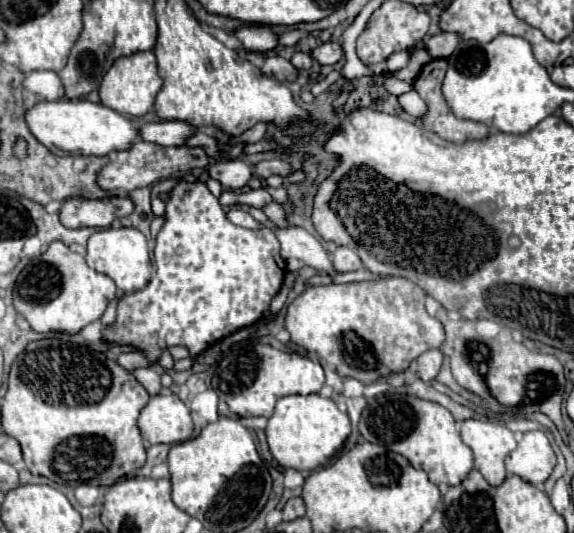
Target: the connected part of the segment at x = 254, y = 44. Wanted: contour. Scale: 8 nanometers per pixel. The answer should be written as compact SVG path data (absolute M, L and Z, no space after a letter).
M243 25L231 33L249 51L269 51L277 45L277 35L269 27Z

